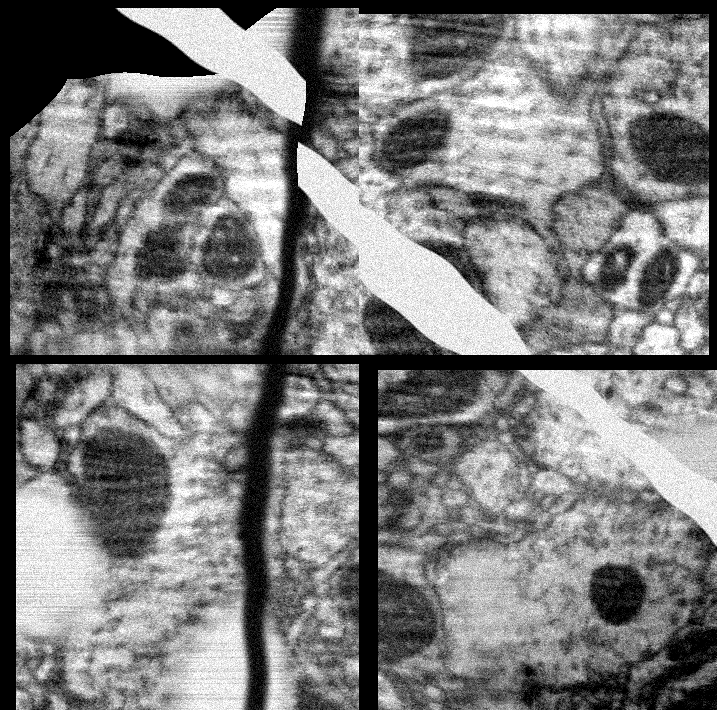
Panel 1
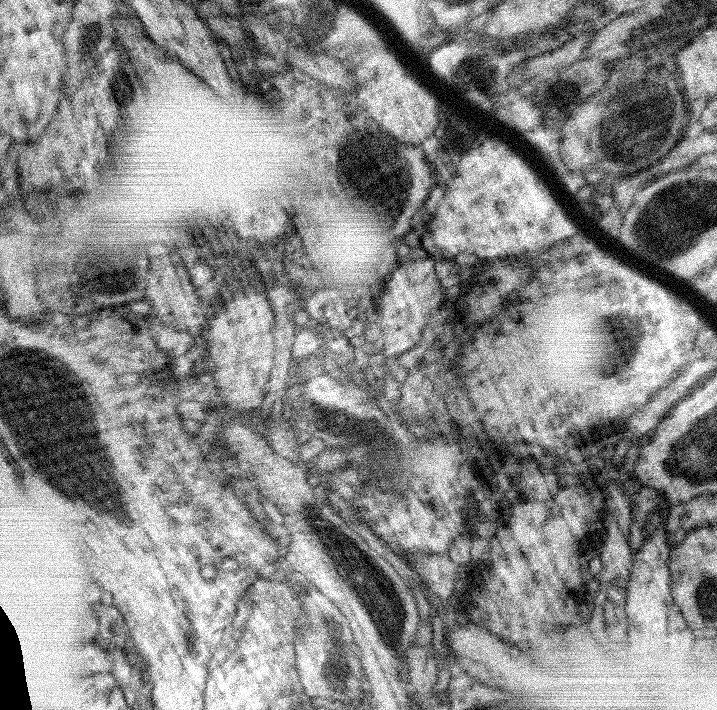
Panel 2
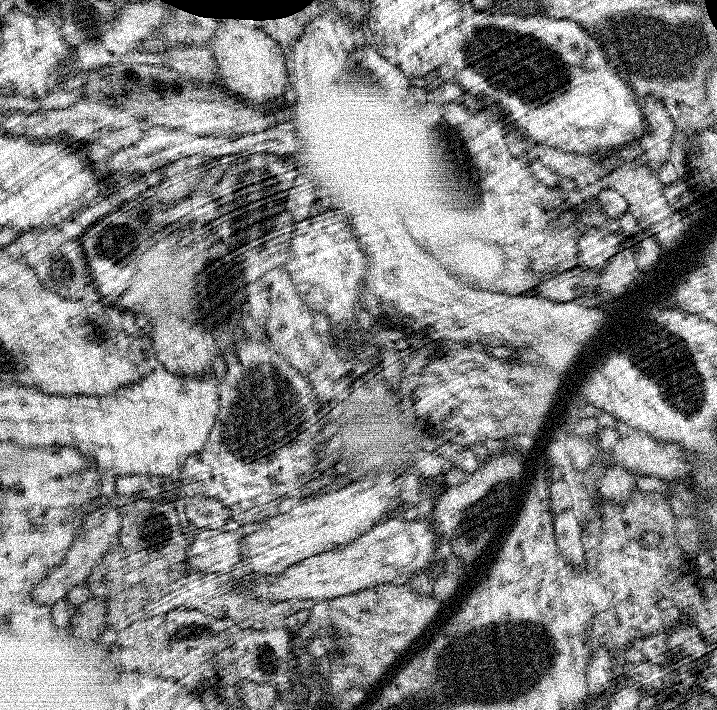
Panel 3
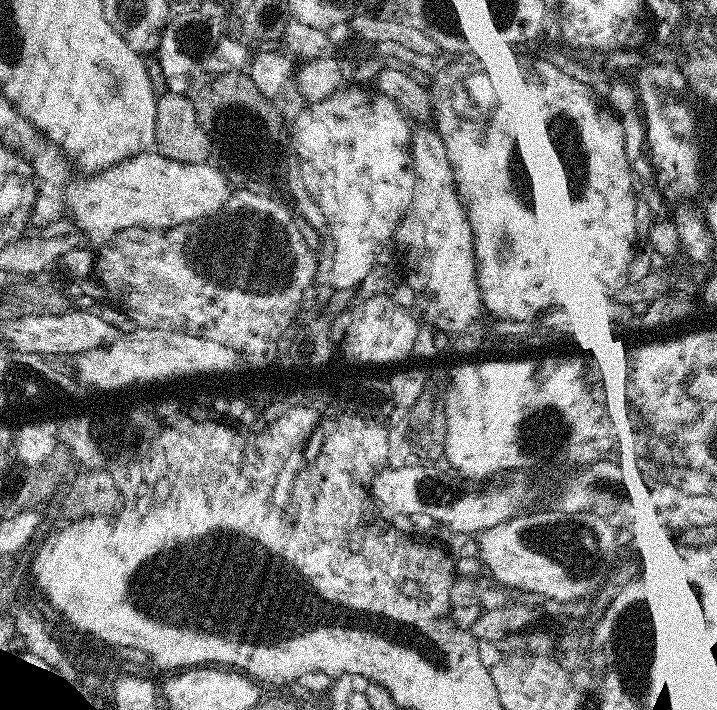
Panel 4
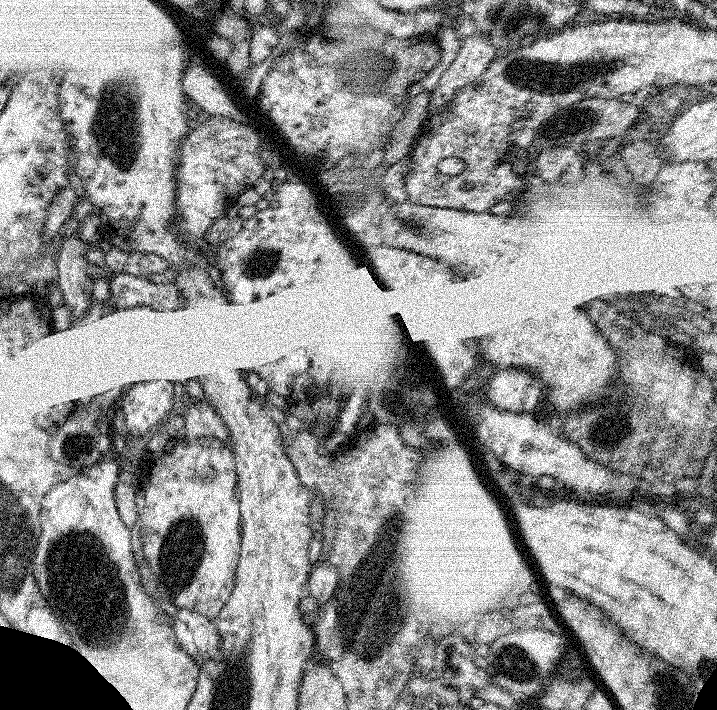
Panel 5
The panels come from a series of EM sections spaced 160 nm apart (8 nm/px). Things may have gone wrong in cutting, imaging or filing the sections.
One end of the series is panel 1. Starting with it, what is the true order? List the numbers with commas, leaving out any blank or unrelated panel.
1, 2, 4, 3, 5

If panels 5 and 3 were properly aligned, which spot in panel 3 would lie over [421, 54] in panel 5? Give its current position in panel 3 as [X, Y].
[473, 704]

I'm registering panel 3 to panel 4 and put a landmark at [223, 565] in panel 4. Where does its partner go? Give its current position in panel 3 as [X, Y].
[451, 665]

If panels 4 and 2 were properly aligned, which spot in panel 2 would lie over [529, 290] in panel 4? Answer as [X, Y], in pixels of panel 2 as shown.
[522, 390]

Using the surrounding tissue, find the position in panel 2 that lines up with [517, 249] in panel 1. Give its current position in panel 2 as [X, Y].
[408, 101]

